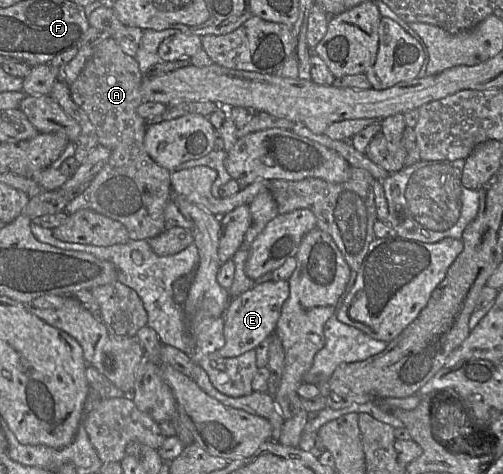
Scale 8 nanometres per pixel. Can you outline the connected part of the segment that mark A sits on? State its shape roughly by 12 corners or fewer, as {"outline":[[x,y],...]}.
{"outline":[[113,38],[70,85],[110,157],[70,215],[166,229],[171,171],[144,147],[137,60]]}

